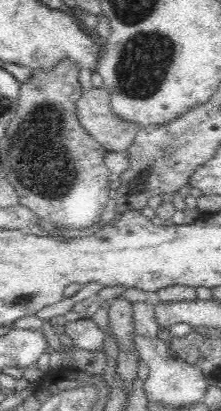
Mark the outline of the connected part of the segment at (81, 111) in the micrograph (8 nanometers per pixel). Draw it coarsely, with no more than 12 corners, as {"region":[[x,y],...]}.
{"region":[[104,84],[78,99],[80,123],[108,151],[126,153],[138,121],[114,111]]}

